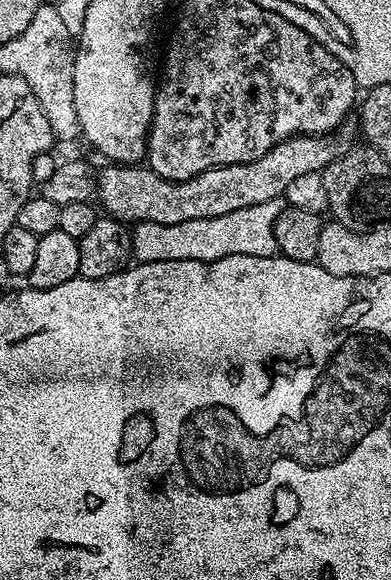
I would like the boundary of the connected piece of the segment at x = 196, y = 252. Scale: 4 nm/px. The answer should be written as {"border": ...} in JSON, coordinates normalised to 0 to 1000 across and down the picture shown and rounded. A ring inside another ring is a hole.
{"border":[[[724,340],[691,343],[683,350],[660,350],[652,357],[619,357],[609,364],[588,364],[588,371],[558,371],[547,378],[486,378],[476,384],[384,384],[350,381],[335,390],[338,441],[350,452],[381,450],[463,450],[496,447],[499,450],[545,450],[568,447],[578,440],[660,440],[691,443],[708,434],[701,412],[701,378],[721,371],[731,357]]]}

